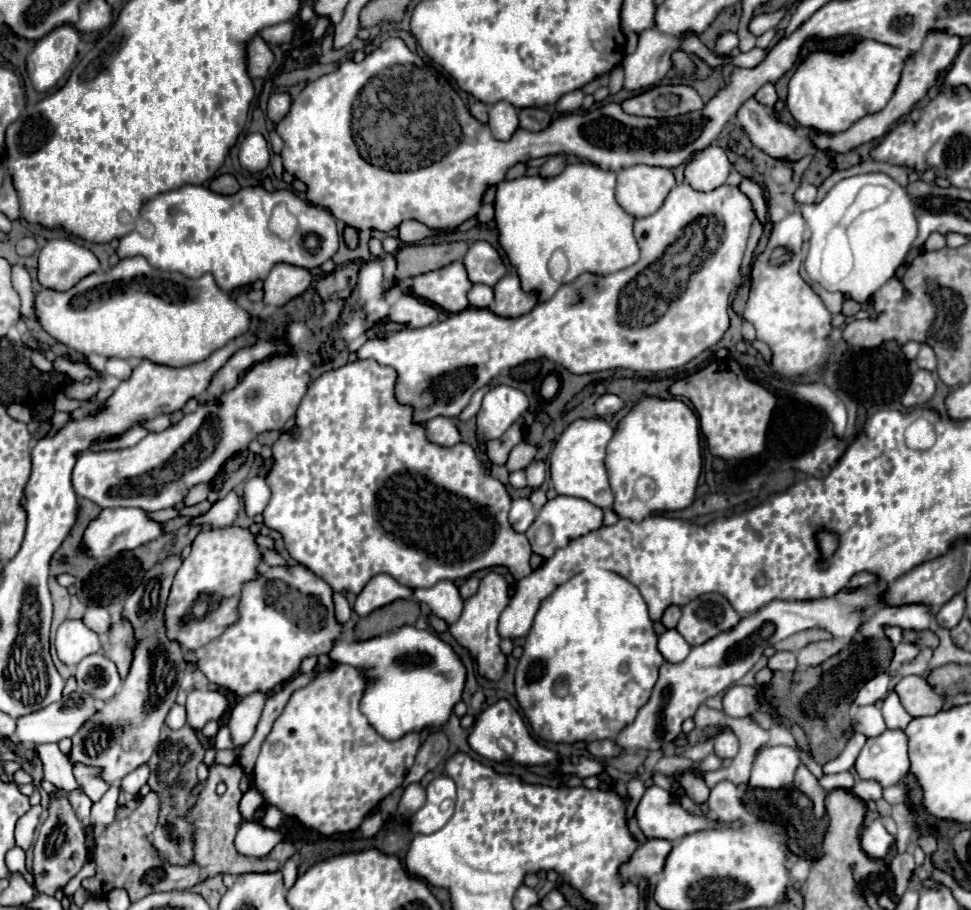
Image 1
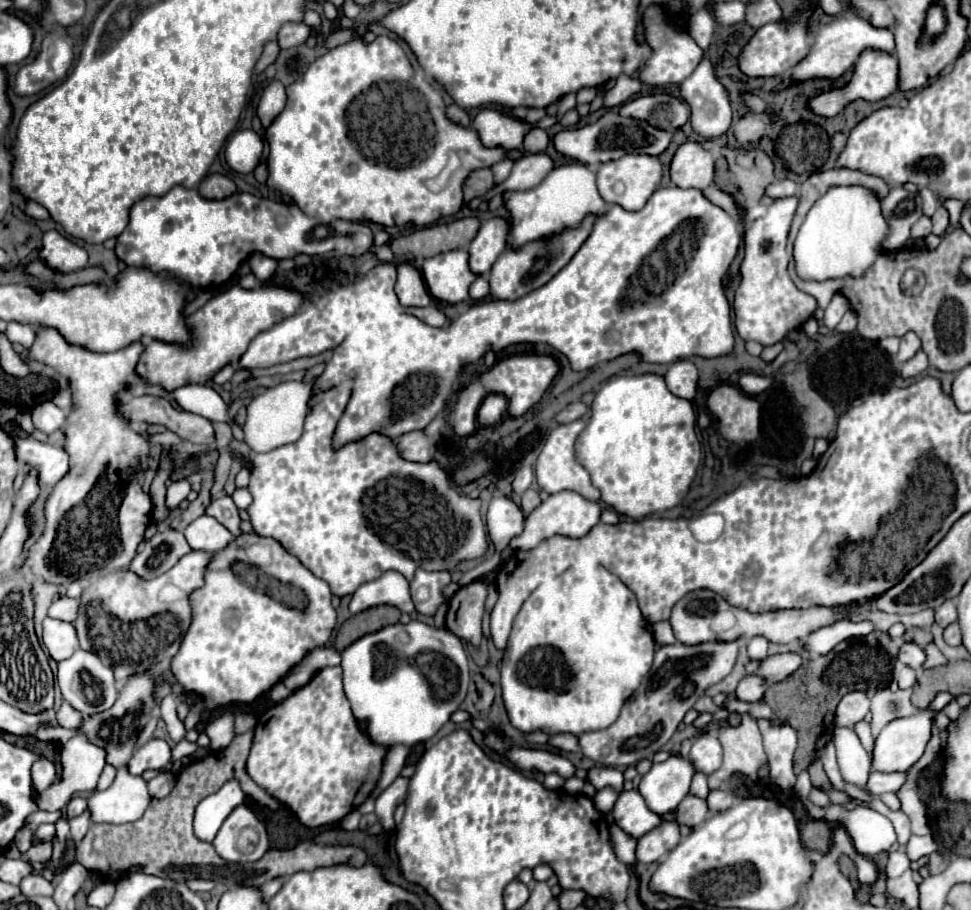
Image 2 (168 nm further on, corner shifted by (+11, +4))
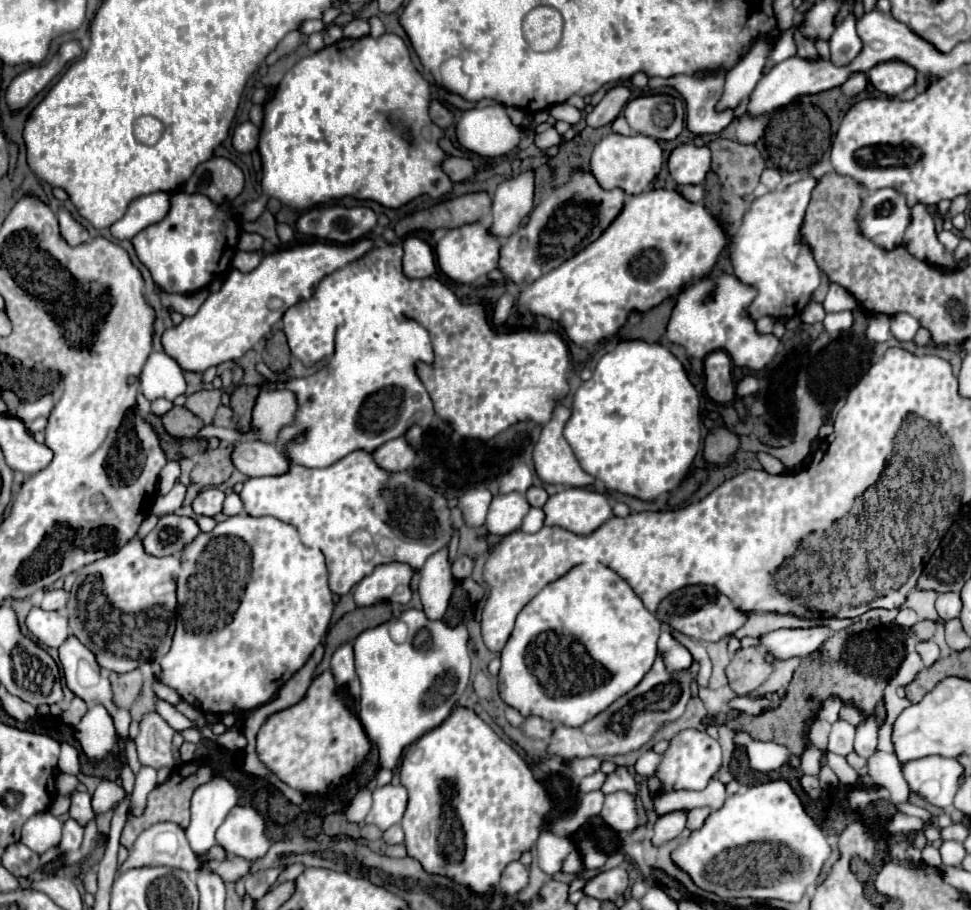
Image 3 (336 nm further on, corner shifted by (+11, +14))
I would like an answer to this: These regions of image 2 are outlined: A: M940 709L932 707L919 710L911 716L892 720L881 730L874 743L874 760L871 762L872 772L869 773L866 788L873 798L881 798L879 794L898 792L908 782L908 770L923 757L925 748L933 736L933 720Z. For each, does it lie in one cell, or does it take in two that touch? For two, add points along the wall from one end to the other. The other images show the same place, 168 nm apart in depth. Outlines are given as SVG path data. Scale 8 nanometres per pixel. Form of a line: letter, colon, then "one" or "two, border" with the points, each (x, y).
A: two, border (872, 771), (890, 772), (907, 771)

